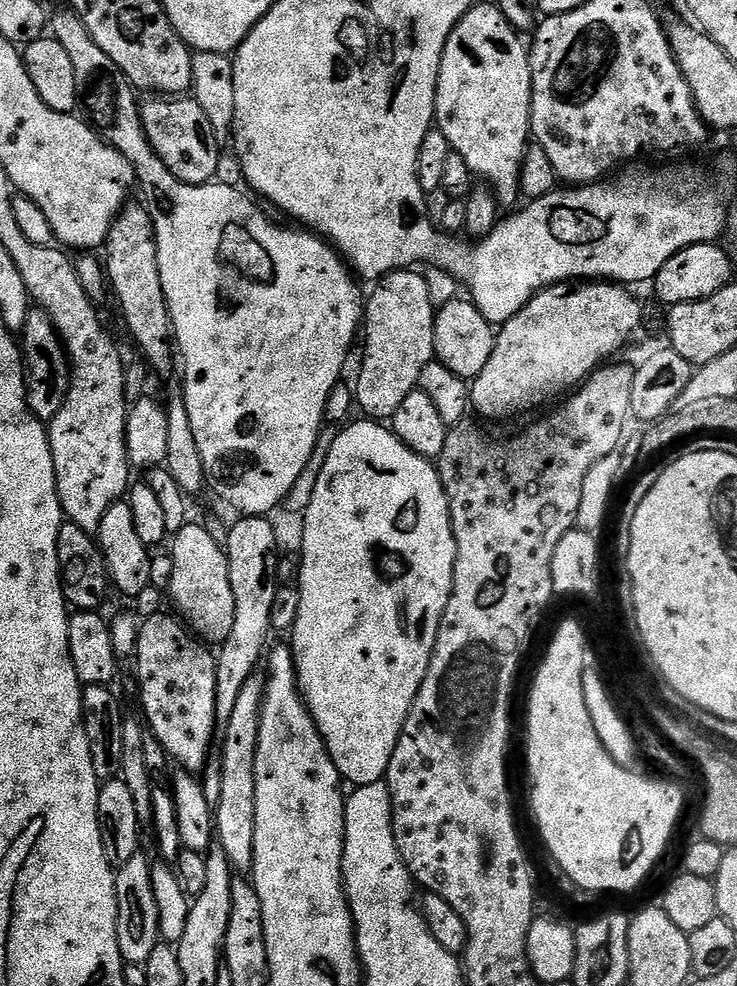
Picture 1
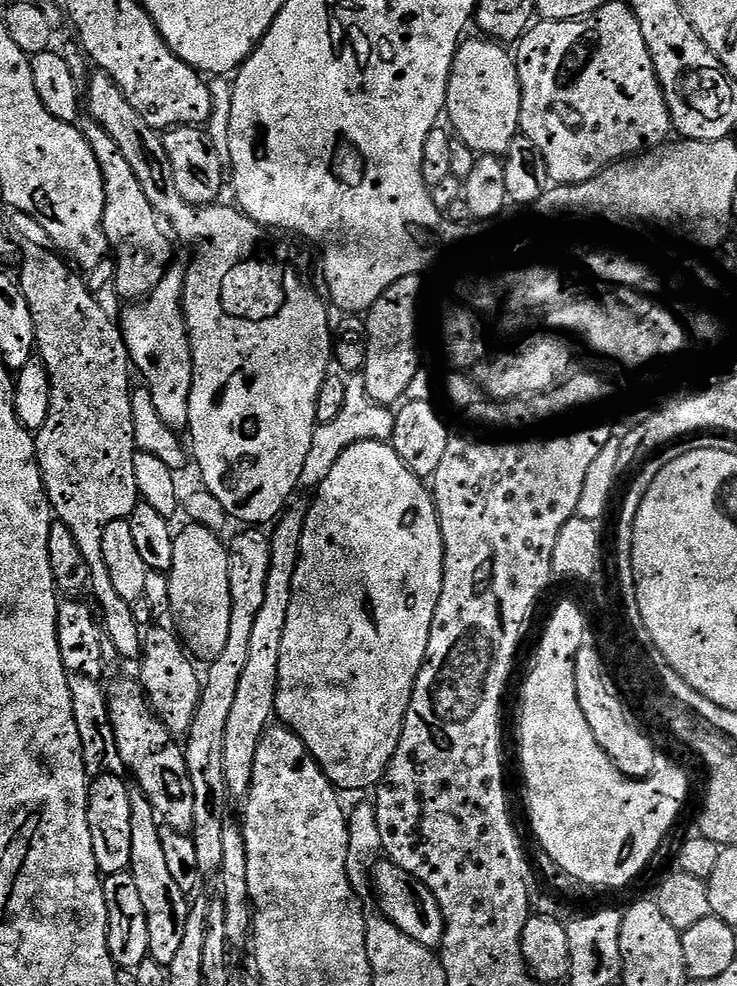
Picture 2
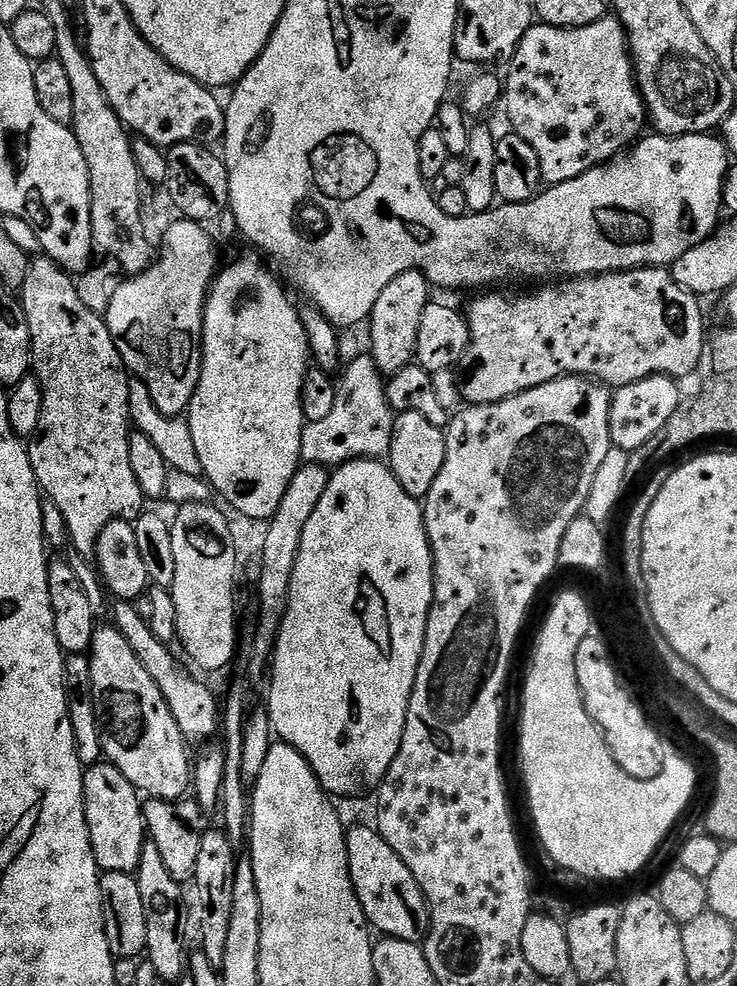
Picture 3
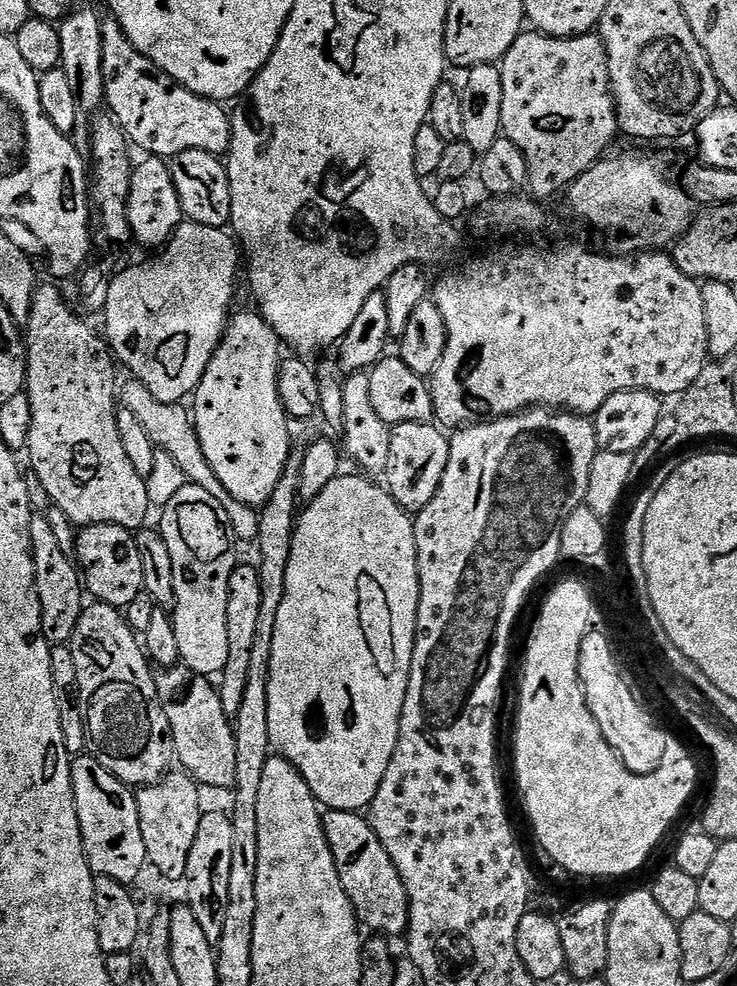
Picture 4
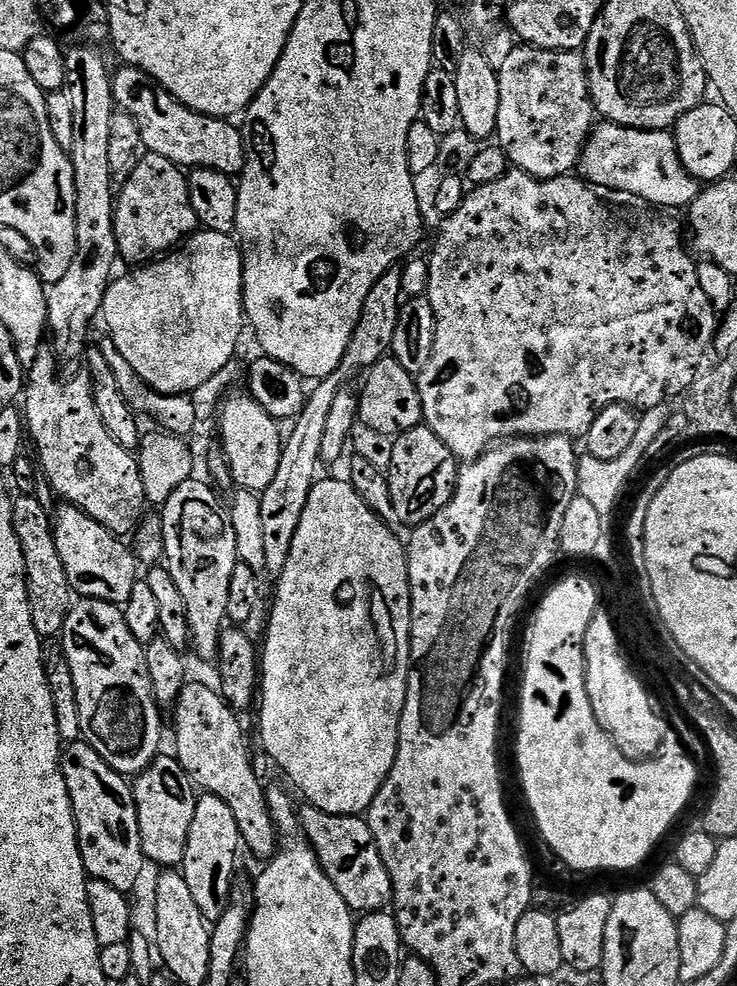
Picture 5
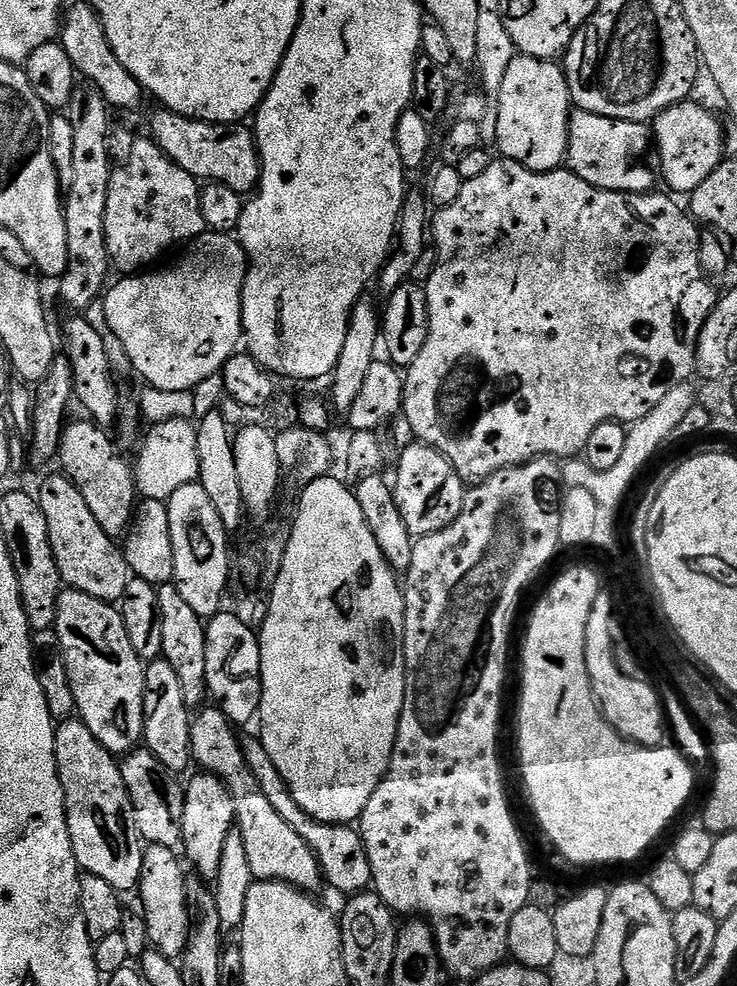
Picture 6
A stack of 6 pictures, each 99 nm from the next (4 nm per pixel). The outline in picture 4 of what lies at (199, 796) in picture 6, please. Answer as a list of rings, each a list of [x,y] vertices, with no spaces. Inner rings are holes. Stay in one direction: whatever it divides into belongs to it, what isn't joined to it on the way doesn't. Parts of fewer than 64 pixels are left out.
[[[205,811],[198,826],[198,834],[194,840],[193,849],[190,850],[187,884],[190,905],[206,932],[206,938],[214,946],[219,945],[222,938],[222,926],[226,922],[226,906],[230,906],[230,861],[234,859],[234,826],[232,816],[224,812]]]

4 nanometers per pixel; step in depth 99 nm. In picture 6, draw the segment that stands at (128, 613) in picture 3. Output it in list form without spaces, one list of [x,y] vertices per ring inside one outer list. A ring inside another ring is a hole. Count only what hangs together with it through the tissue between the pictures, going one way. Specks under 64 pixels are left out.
[[[208,706],[201,709],[191,721],[190,751],[193,761],[203,767],[203,771],[219,777],[230,790],[234,802],[238,831],[246,847],[250,872],[255,881],[280,880],[293,888],[299,888],[309,894],[316,893],[323,885],[323,872],[307,842],[296,834],[278,814],[274,806],[267,801],[259,789],[254,774],[246,766],[245,756],[241,752],[239,737],[235,729],[219,708]],[[209,707],[209,708],[208,708]],[[208,708],[208,709],[207,709]]]

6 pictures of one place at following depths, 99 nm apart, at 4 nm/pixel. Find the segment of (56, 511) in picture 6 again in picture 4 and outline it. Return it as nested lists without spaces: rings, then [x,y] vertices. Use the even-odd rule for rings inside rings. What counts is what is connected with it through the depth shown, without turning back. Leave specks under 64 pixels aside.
[[[90,524],[79,529],[80,537],[76,540],[75,559],[82,573],[82,583],[89,597],[95,598],[101,604],[119,610],[127,609],[134,598],[144,591],[144,574],[142,572],[142,554],[138,550],[138,542],[135,535],[129,529],[117,524]]]

